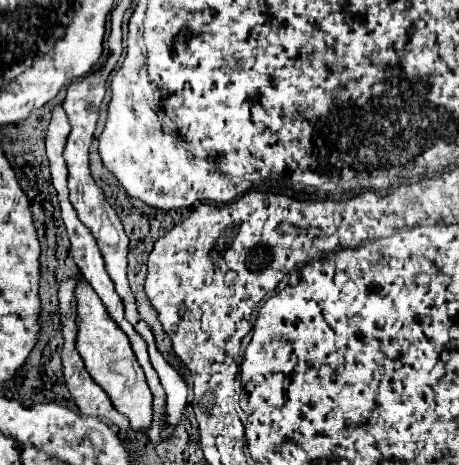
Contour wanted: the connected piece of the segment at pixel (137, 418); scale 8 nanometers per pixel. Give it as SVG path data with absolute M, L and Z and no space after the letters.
M79 276L79 286L75 290L75 296L77 296L77 326L79 326L77 352L85 360L87 372L109 394L113 406L129 418L133 428L141 428L141 430L149 428L153 418L151 390L147 388L143 370L139 368L139 362L135 360L135 354L131 350L127 336L107 316L107 310L99 302L99 296L93 292L93 288L85 282L83 276Z

